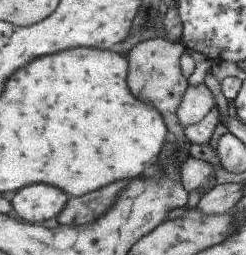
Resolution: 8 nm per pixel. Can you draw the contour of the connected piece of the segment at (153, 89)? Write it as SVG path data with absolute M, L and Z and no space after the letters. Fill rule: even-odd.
M157 36L152 40L143 40L140 44L136 44L125 56L127 60L126 86L132 92L132 96L136 96L142 104L152 104L158 110L158 114L162 116L162 122L166 125L168 136L172 136L177 145L179 161L184 161L189 155L189 145L185 141L183 127L175 114L187 86L187 78L182 76L179 69L179 58L183 49L181 42L170 43Z

